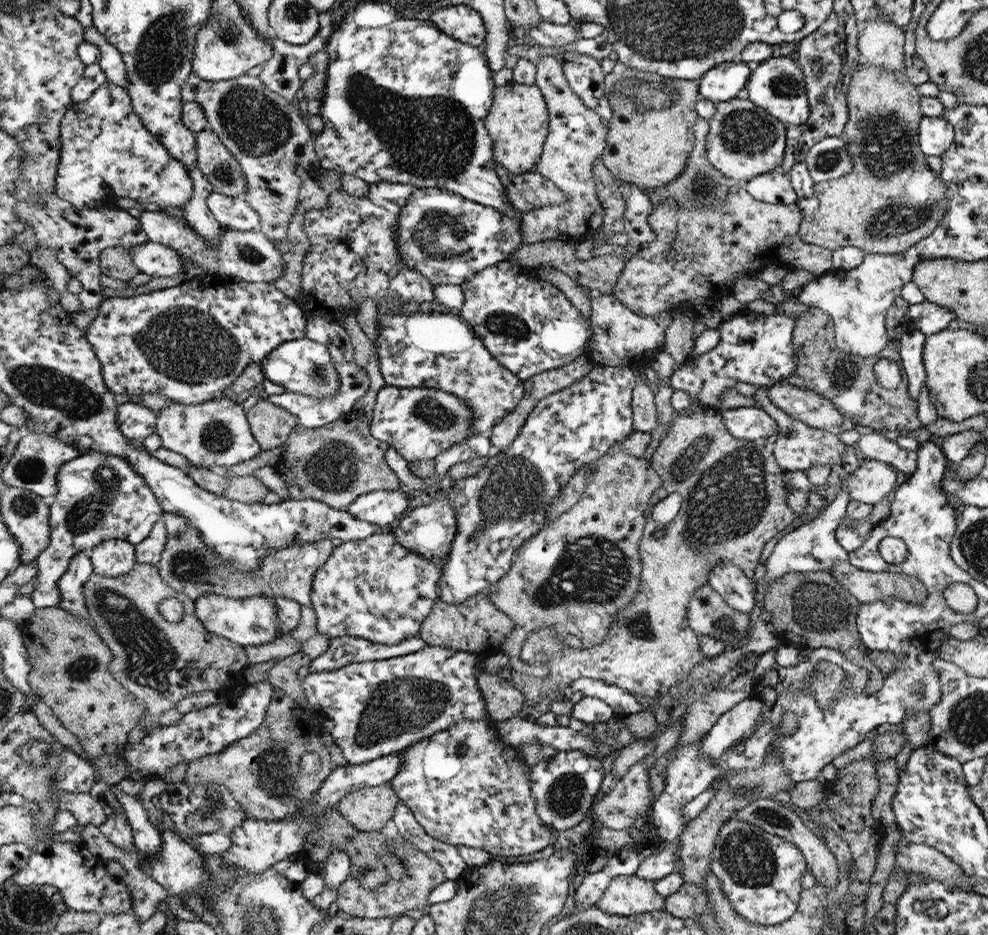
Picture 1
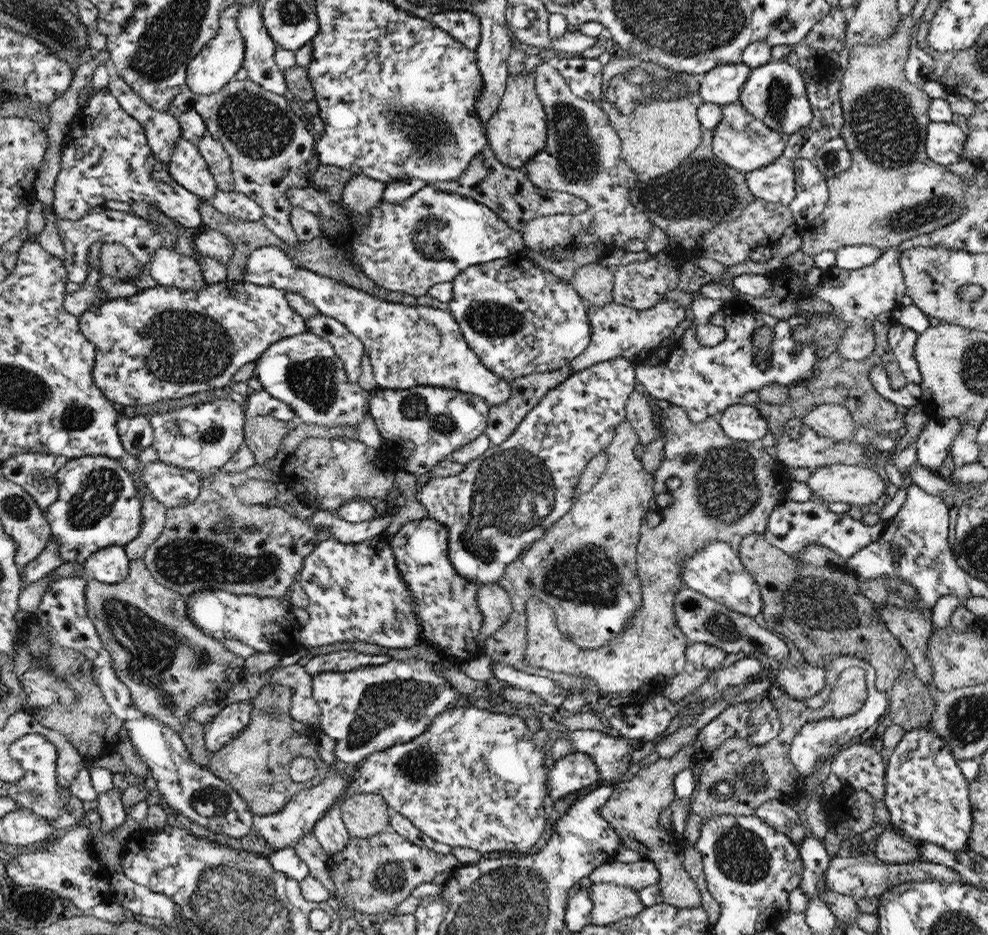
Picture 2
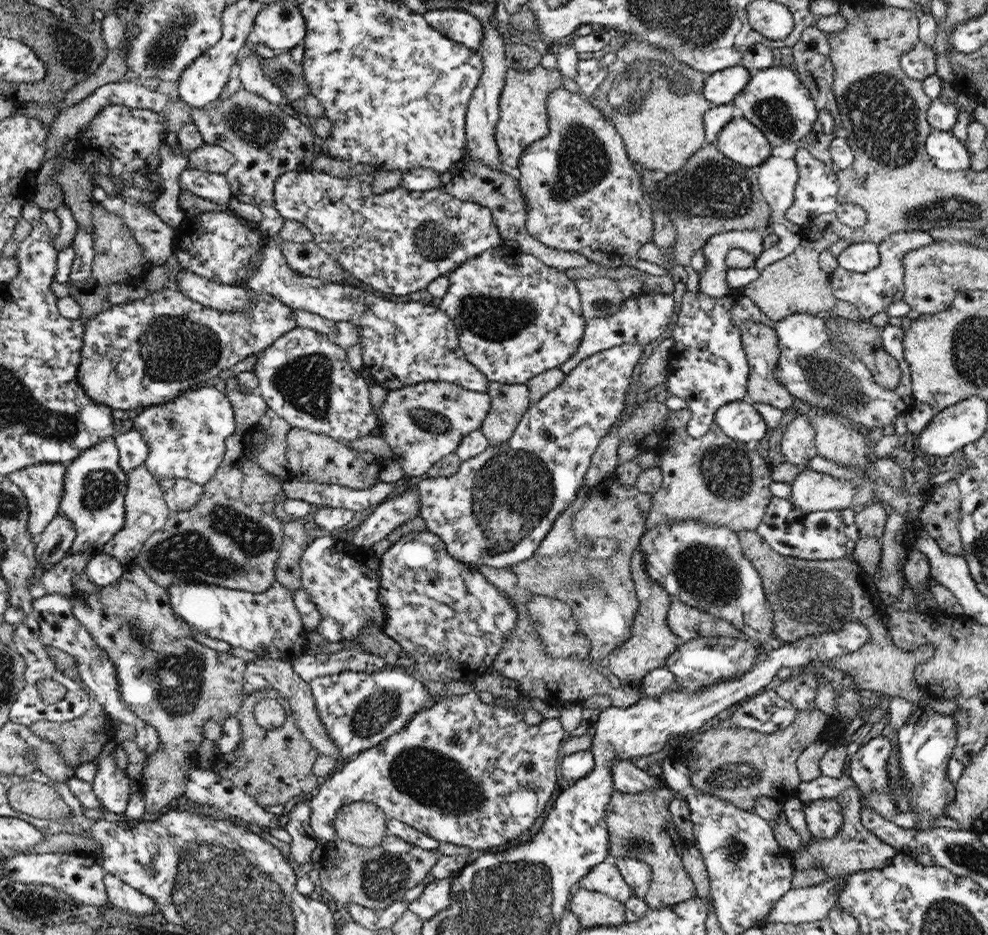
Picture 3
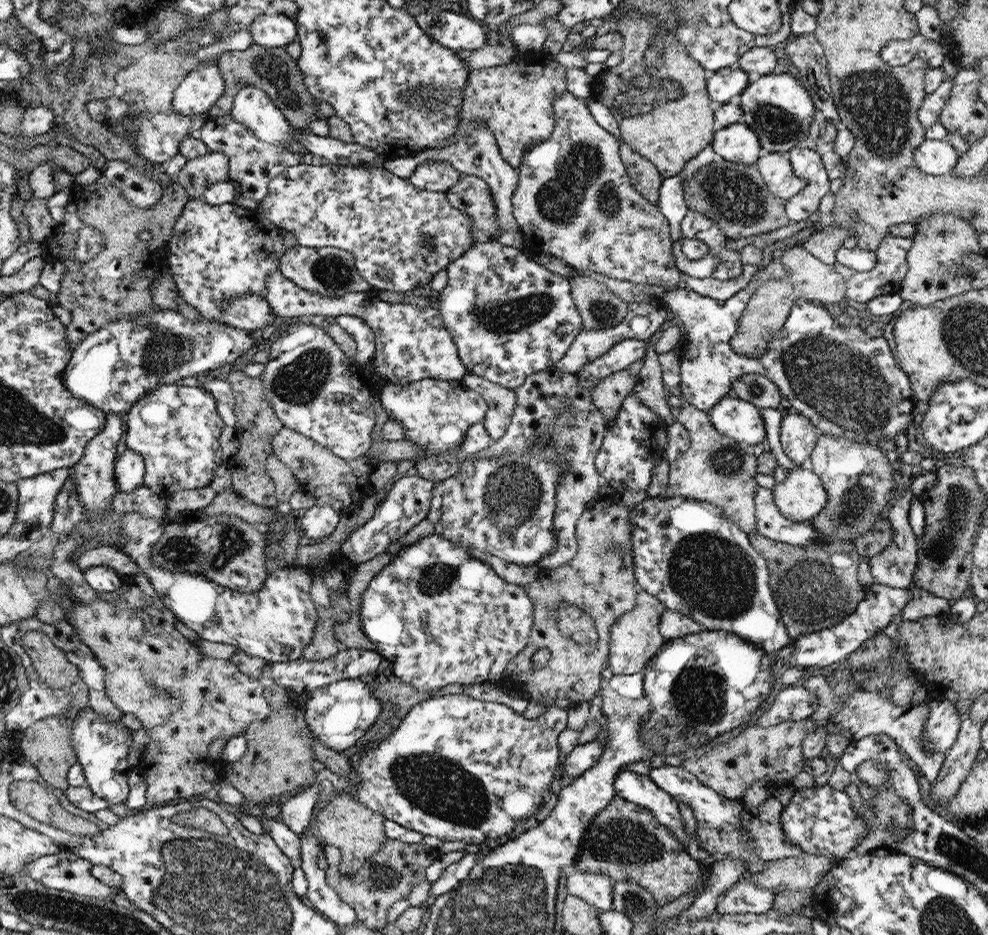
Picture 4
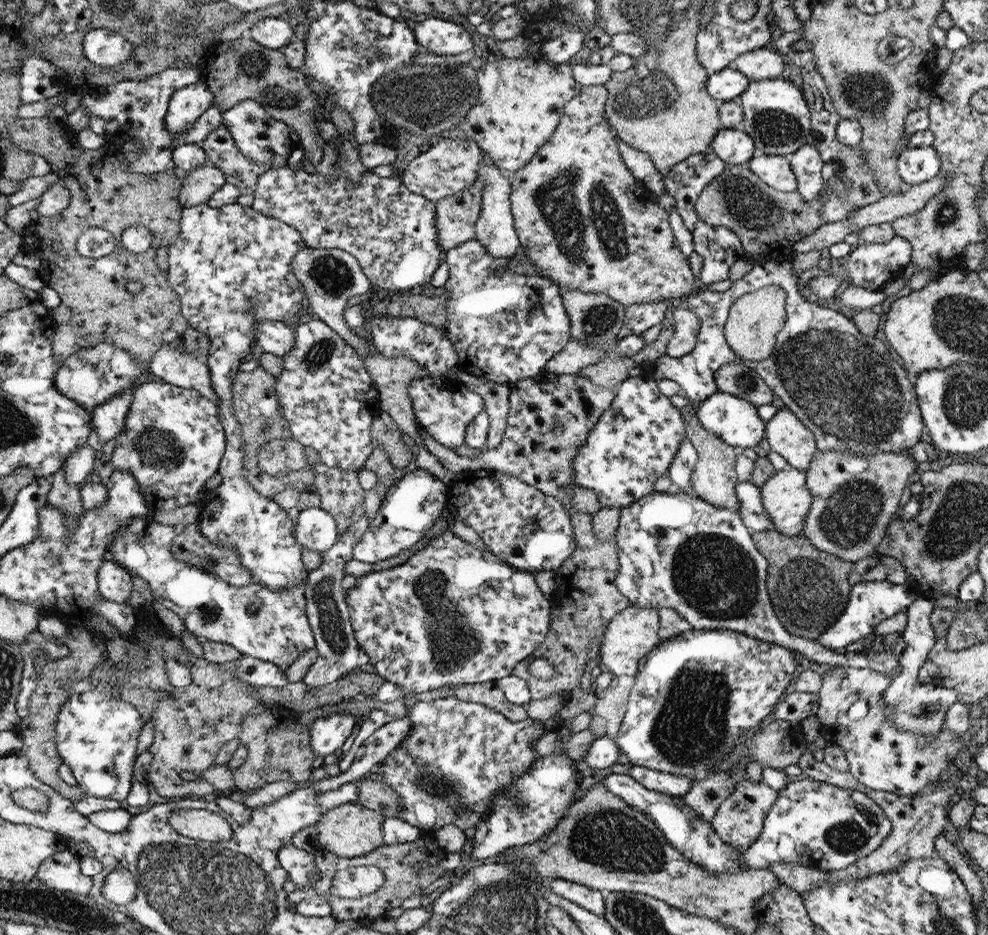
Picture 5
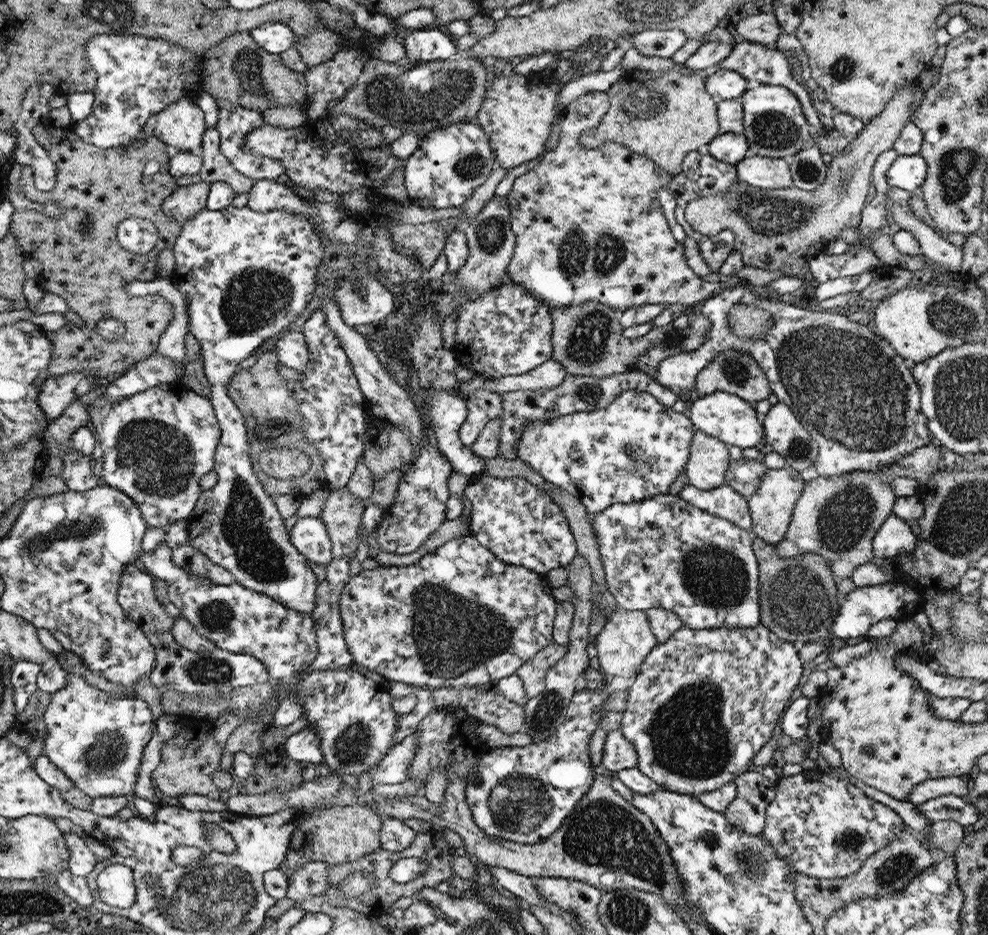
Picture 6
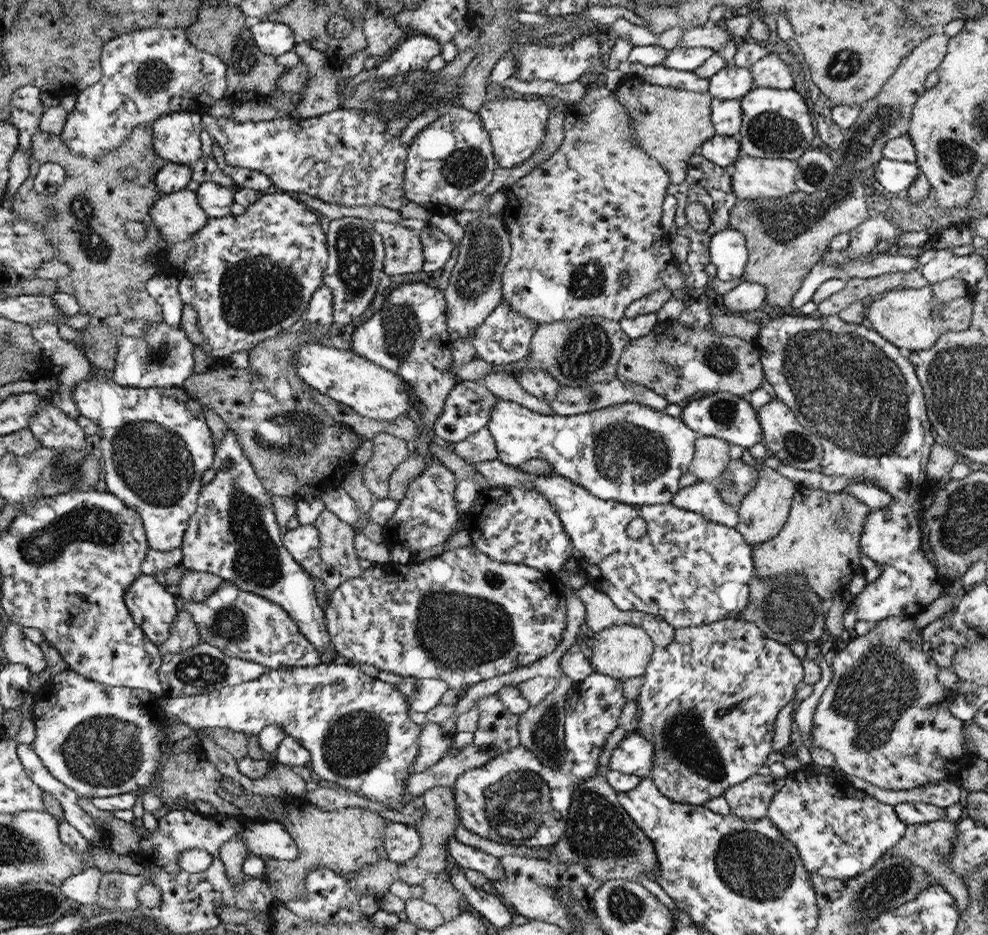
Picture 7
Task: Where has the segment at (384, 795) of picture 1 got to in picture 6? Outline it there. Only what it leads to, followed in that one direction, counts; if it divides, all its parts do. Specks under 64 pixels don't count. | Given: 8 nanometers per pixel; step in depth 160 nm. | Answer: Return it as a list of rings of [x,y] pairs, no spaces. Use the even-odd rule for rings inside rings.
[[[354,804],[332,806],[320,812],[307,811],[307,813],[304,813],[300,826],[292,834],[291,849],[287,859],[279,866],[287,877],[311,860],[327,865],[344,864],[359,860],[381,849],[382,820],[380,820],[381,816],[378,816],[371,808]]]

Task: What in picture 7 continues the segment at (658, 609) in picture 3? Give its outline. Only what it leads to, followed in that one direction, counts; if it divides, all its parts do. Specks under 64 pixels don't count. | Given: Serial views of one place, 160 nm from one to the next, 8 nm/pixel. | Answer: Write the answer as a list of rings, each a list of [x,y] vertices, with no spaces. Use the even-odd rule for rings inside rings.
[[[626,624],[612,626],[595,633],[593,638],[591,665],[596,673],[625,680],[643,676],[647,670],[647,664],[651,661],[651,654],[656,646],[652,642],[651,635],[642,626]]]

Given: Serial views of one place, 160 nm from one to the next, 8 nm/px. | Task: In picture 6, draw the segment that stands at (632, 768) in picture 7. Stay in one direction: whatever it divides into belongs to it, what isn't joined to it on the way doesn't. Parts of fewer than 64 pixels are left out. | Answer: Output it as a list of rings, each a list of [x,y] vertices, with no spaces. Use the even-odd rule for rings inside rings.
[[[620,729],[607,733],[601,764],[614,773],[626,768],[636,768],[639,764],[639,754],[635,746]]]

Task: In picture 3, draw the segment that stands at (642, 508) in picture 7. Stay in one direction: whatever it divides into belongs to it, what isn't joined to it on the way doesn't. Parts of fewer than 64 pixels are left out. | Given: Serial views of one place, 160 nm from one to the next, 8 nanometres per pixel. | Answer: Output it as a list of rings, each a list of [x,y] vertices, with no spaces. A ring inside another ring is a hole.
[[[422,382],[389,391],[384,403],[378,411],[379,426],[383,430],[382,438],[393,448],[393,459],[400,463],[406,476],[422,477],[444,456],[448,456],[459,448],[467,434],[480,428],[491,411],[491,396],[468,390],[450,382]],[[696,519],[678,521],[646,529],[638,549],[643,552],[643,565],[647,574],[650,574],[651,579],[667,590],[667,593],[673,598],[681,600],[692,608],[706,612],[712,617],[730,622],[734,628],[746,636],[762,642],[764,647],[770,648],[774,645],[770,636],[776,629],[775,614],[762,590],[759,570],[745,555],[736,531],[724,525],[701,523]]]

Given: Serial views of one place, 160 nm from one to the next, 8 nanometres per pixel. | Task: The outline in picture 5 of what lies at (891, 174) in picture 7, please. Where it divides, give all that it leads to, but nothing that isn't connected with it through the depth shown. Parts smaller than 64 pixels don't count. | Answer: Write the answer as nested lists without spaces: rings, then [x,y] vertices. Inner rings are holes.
[[[933,146],[904,149],[899,156],[898,171],[908,187],[934,178],[941,172],[936,149]]]

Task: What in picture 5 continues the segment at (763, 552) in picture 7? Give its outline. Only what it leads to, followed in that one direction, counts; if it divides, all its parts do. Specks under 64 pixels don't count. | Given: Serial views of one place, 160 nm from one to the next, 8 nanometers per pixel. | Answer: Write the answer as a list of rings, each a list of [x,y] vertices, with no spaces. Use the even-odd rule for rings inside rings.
[[[818,450],[806,471],[812,502],[804,521],[802,535],[818,550],[835,554],[848,562],[876,557],[877,546],[881,544],[892,522],[897,521],[896,514],[900,514],[900,510],[904,508],[904,494],[908,494],[908,486],[912,486],[912,474],[919,471],[918,466],[914,457],[906,452],[860,456],[837,450]]]

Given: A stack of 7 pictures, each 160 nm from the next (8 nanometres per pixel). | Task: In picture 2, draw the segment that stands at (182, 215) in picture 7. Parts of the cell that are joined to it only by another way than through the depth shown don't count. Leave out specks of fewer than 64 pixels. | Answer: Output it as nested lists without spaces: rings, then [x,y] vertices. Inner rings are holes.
[[[207,134],[196,145],[207,162],[208,170],[216,178],[220,190],[234,191],[234,168],[231,166],[231,155],[228,154],[220,140]]]

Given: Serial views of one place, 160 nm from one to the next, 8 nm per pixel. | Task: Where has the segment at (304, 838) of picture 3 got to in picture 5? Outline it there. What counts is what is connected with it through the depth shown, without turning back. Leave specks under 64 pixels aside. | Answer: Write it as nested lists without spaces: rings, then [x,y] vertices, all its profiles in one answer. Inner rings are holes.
[[[405,696],[406,715],[403,718],[394,718],[375,730],[366,741],[358,748],[353,763],[348,770],[342,771],[339,775],[330,776],[328,779],[316,780],[311,785],[317,793],[324,793],[338,789],[343,784],[364,777],[372,769],[376,768],[380,762],[395,749],[400,746],[411,729],[411,708],[418,702],[418,697]]]

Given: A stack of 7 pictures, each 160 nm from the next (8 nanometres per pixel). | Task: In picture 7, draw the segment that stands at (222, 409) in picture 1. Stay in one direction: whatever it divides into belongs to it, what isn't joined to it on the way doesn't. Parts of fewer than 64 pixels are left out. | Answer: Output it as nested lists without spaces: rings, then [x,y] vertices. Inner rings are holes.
[[[92,374],[88,379],[79,382],[74,389],[74,401],[80,407],[80,411],[84,416],[95,420],[102,428],[101,432],[101,451],[105,460],[106,470],[106,490],[112,494],[118,495],[128,506],[142,516],[143,526],[146,528],[147,542],[150,548],[154,550],[174,550],[183,544],[183,537],[186,536],[186,530],[190,524],[191,517],[194,516],[198,508],[199,494],[203,490],[201,484],[202,475],[206,470],[211,469],[214,465],[215,447],[212,433],[206,423],[206,418],[203,414],[203,407],[188,395],[188,392],[183,387],[174,388],[147,388],[141,389],[136,387],[120,386],[114,380],[110,380],[108,376],[94,376]]]

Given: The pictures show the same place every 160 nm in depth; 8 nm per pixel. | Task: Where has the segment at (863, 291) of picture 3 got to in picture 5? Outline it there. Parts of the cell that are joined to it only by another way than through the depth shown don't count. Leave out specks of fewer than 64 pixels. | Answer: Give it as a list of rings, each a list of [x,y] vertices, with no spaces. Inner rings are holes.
[[[895,236],[886,244],[859,243],[848,255],[846,261],[850,284],[865,287],[871,291],[881,290],[888,279],[896,280],[897,276],[901,275],[904,266],[910,264],[911,252],[910,241],[900,236]]]

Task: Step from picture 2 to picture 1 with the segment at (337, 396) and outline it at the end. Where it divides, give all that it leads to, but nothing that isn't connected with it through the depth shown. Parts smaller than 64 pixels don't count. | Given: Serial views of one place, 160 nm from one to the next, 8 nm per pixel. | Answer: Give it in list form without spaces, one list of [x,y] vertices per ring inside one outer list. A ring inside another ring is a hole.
[[[302,338],[284,342],[268,354],[261,362],[264,377],[272,383],[285,388],[287,392],[302,394],[314,399],[330,399],[338,393],[340,378],[332,366],[331,354],[324,344]]]

